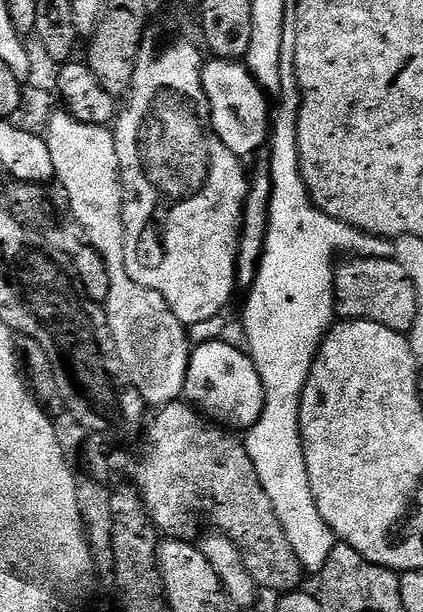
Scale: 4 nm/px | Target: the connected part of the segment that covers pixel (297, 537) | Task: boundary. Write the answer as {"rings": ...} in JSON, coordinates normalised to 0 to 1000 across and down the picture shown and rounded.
{"rings":[[[695,80],[667,85],[667,137],[657,149],[662,168],[648,173],[648,198],[638,206],[638,240],[643,239],[643,319],[634,348],[634,384],[624,400],[624,417],[605,446],[593,474],[584,475],[586,495],[577,500],[577,546],[586,551],[584,577],[610,601],[610,614],[624,629],[624,672],[582,709],[586,743],[610,771],[610,784],[648,824],[648,837],[695,895],[695,908],[719,925],[721,933],[764,931],[771,915],[780,915],[785,899],[799,892],[799,881],[775,864],[771,850],[752,837],[738,815],[733,778],[719,766],[719,725],[709,719],[709,649],[728,611],[738,606],[738,590],[757,569],[766,547],[790,526],[790,430],[794,413],[853,422],[931,423],[931,394],[891,389],[887,382],[858,382],[846,373],[771,353],[738,332],[719,291],[709,284],[709,250],[700,240],[700,198],[709,188],[709,139],[700,129]]]}

